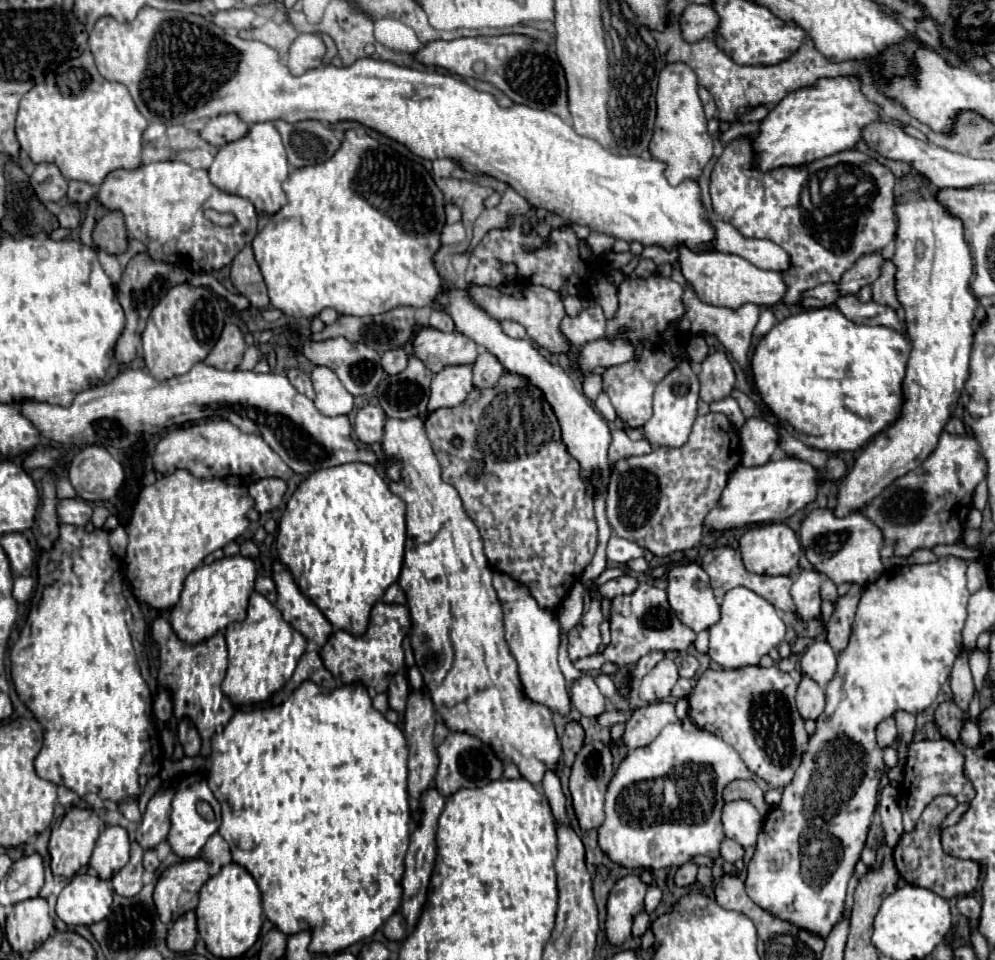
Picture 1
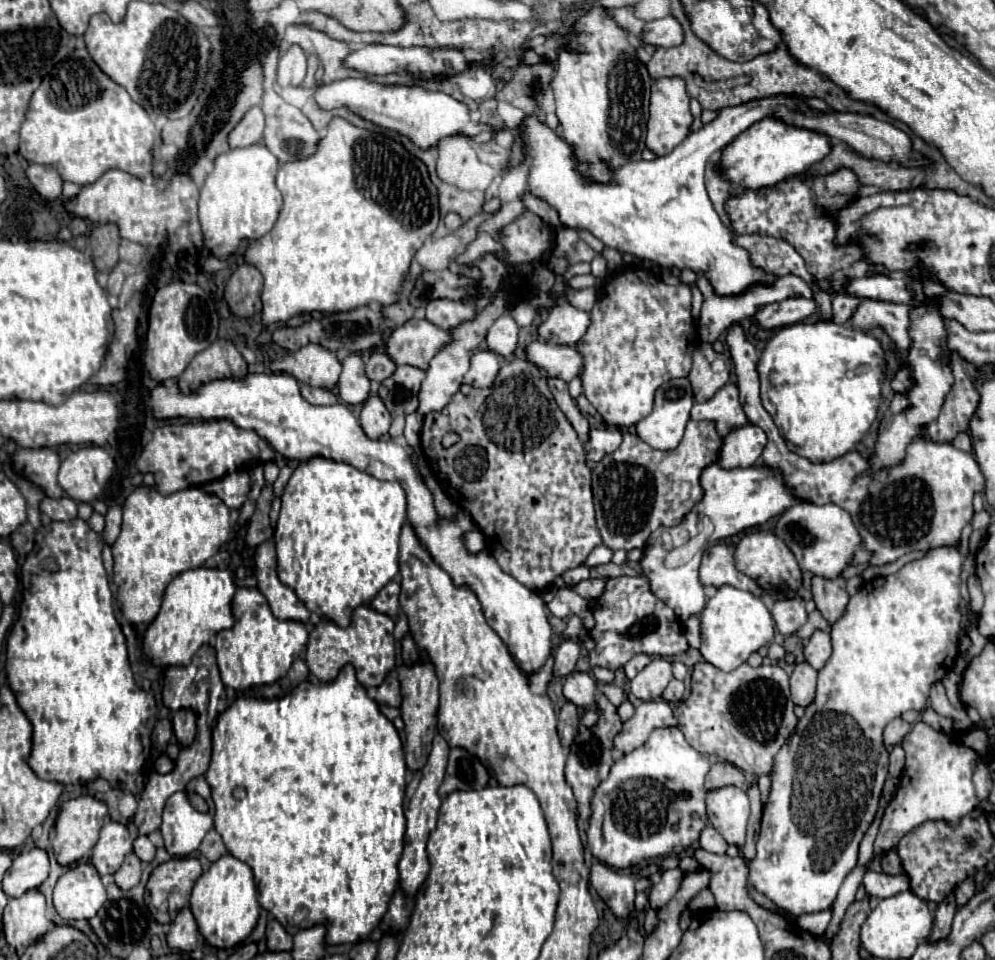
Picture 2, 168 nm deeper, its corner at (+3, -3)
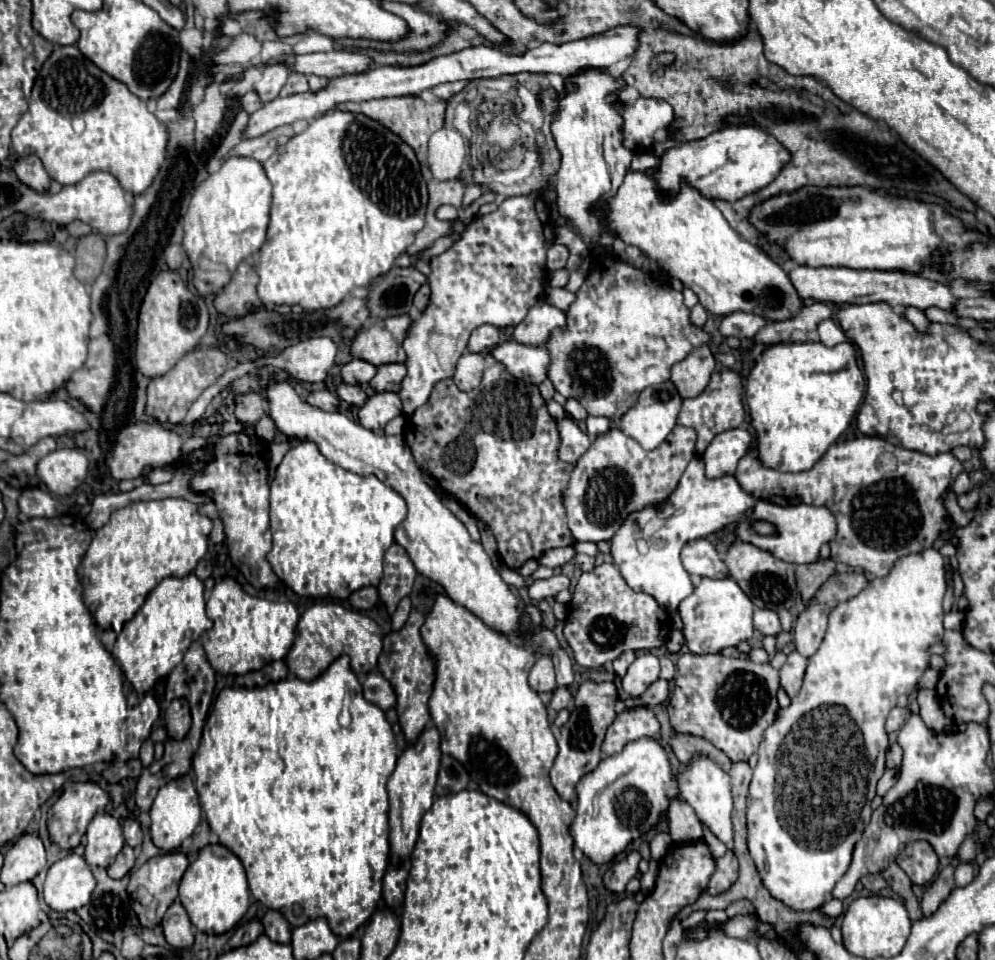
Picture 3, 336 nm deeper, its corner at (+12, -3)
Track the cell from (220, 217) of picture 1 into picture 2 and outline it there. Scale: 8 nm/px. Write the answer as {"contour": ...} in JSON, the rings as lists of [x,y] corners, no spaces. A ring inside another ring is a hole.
{"contour":[[[265,144],[235,148],[215,158],[215,170],[207,176],[199,196],[199,222],[205,246],[217,258],[227,258],[237,250],[243,238],[261,238],[267,234],[281,210],[281,192],[275,186],[279,160]]]}

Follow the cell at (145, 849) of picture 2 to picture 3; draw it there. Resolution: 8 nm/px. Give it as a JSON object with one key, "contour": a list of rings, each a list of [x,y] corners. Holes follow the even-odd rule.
{"contour":[[[132,818],[124,820],[122,822],[122,828],[124,828],[124,838],[126,838],[126,844],[132,846],[132,848],[138,848],[142,844],[142,830],[140,830],[140,824]]]}

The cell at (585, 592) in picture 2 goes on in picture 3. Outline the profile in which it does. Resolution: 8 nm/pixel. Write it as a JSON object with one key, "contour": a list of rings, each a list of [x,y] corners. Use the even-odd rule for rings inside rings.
{"contour":[[[564,574],[560,576],[552,576],[548,580],[534,580],[530,586],[528,586],[528,596],[532,600],[544,600],[544,598],[554,598],[560,590],[568,588],[570,582]]]}

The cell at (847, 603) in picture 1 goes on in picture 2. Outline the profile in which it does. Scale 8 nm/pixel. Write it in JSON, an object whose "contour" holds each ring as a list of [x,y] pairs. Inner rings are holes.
{"contour":[[[813,576],[813,600],[829,626],[833,626],[833,622],[845,614],[845,606],[849,604],[845,580],[841,576],[835,580]]]}

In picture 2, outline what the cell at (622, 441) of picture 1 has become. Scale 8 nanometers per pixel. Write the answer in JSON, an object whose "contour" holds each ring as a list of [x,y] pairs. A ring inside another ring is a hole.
{"contour":[[[595,428],[589,432],[589,442],[585,446],[587,458],[591,462],[601,462],[605,454],[613,454],[621,446],[621,430],[619,428]]]}

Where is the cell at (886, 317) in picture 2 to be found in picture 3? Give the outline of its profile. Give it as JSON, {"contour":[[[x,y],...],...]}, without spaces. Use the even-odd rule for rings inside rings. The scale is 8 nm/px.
{"contour":[[[906,308],[904,310],[904,316],[918,328],[918,330],[926,330],[928,328],[928,318],[924,316],[924,312],[920,312],[918,308]]]}

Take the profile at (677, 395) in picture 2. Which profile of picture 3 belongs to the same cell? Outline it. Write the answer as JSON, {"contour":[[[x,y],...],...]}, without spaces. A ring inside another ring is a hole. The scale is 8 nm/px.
{"contour":[[[670,380],[660,386],[648,386],[640,394],[636,406],[632,406],[632,410],[628,410],[628,414],[624,414],[618,420],[618,428],[624,434],[628,434],[630,438],[634,438],[644,450],[654,450],[656,446],[660,446],[664,442],[664,438],[676,426],[676,416],[680,412],[680,406],[682,406],[682,398],[678,396],[678,392]]]}

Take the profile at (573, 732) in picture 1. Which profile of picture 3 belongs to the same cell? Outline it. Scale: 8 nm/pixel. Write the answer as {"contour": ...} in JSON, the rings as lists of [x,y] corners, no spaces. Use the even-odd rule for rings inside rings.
{"contour":[[[558,686],[558,688],[554,690],[554,696],[552,696],[552,700],[550,700],[550,706],[548,706],[548,710],[550,710],[550,716],[554,716],[558,710],[566,708],[570,700],[572,700],[572,694],[570,694],[570,690],[568,690],[566,686]]]}

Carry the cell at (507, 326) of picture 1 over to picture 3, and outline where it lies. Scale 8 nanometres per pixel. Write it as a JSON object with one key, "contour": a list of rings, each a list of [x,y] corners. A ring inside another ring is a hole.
{"contour":[[[484,324],[484,326],[478,326],[470,338],[468,338],[468,350],[470,352],[488,352],[492,346],[496,346],[500,340],[500,332],[496,326],[492,324]]]}

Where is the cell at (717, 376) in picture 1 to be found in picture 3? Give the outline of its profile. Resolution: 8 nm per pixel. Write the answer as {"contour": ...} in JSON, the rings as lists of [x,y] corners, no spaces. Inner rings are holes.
{"contour":[[[700,346],[696,350],[692,350],[688,358],[684,358],[682,362],[672,366],[670,380],[674,382],[674,386],[682,398],[694,398],[706,388],[714,368],[716,368],[716,360],[714,360],[710,348]]]}

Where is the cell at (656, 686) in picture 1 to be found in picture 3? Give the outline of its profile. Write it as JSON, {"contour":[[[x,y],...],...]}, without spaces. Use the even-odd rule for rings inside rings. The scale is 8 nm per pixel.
{"contour":[[[650,652],[640,654],[628,668],[626,676],[622,678],[622,688],[628,692],[632,698],[640,696],[654,680],[658,680],[660,674],[660,664],[658,658]]]}

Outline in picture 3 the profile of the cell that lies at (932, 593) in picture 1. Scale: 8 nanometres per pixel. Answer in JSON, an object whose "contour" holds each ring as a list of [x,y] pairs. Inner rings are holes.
{"contour":[[[928,548],[928,550],[922,550],[918,554],[908,554],[908,556],[900,558],[894,564],[894,568],[890,570],[888,576],[872,578],[870,584],[858,596],[854,596],[846,602],[840,602],[830,612],[828,632],[826,632],[820,648],[816,650],[816,654],[808,662],[808,668],[806,668],[806,674],[804,674],[804,684],[802,684],[800,692],[796,694],[796,698],[792,698],[788,708],[778,708],[776,722],[772,722],[772,726],[768,726],[768,730],[764,730],[764,738],[762,738],[760,748],[758,748],[758,764],[754,768],[754,778],[750,782],[750,792],[748,792],[748,850],[750,850],[750,856],[756,864],[756,868],[758,868],[762,884],[768,888],[768,892],[776,900],[784,902],[786,906],[790,906],[794,910],[814,910],[814,908],[820,908],[824,902],[832,900],[832,890],[834,890],[836,882],[846,874],[846,870],[852,862],[854,844],[862,836],[864,822],[866,822],[864,818],[868,818],[870,812],[872,812],[870,802],[876,794],[876,782],[878,782],[878,778],[882,776],[882,770],[884,770],[882,760],[884,760],[884,754],[888,750],[888,732],[884,730],[886,716],[896,706],[896,698],[900,694],[908,696],[910,692],[914,692],[918,688],[918,680],[920,680],[922,672],[928,668],[928,660],[930,660],[928,646],[942,640],[942,634],[944,634],[944,628],[942,628],[942,618],[944,618],[942,598],[944,598],[944,592],[946,592],[944,558],[940,556],[938,550]]]}

